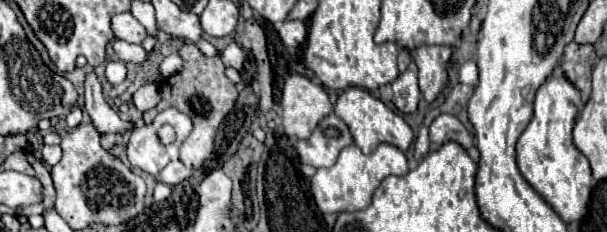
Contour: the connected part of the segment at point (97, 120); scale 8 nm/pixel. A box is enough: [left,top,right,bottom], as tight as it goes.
[85,72,133,134]

